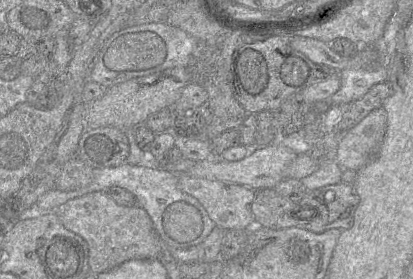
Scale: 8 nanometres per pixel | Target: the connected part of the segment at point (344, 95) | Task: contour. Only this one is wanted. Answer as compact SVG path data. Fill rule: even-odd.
M383 36L375 43L374 48L380 57L381 67L374 71L352 69L349 67L340 71L340 88L330 97L330 104L347 104L358 100L362 98L373 85L388 80L388 72L387 69L384 68Z

